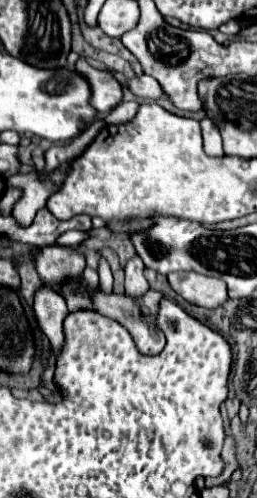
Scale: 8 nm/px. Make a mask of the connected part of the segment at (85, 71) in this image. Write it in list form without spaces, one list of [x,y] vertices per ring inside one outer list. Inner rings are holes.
[[[80,58],[76,62],[76,72],[82,74],[86,78],[86,82],[90,84],[90,90],[92,90],[90,104],[98,112],[108,112],[122,100],[122,92],[124,92],[122,84],[114,78],[112,72],[96,70],[84,58]]]

